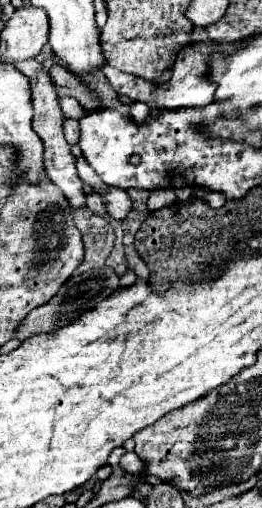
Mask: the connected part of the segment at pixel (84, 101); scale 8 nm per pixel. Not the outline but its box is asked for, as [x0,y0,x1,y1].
[48,63,100,109]

